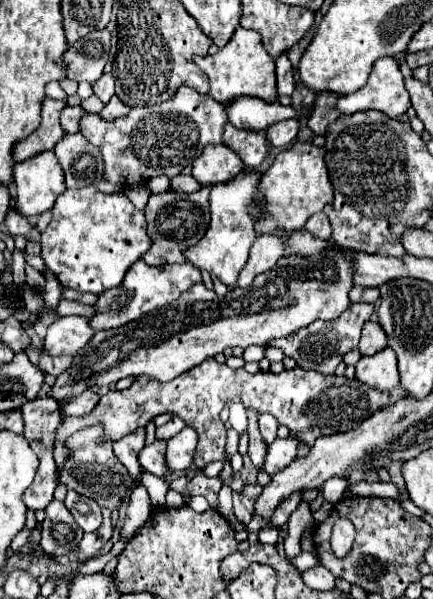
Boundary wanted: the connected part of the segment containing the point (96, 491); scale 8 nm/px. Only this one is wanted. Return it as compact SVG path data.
M101 423L73 433L65 443L69 447L69 459L65 461L65 467L61 469L59 483L65 485L67 489L73 489L81 495L95 499L99 505L113 511L119 505L119 501L131 491L133 481L125 465L115 457L111 449L111 441L105 437Z

